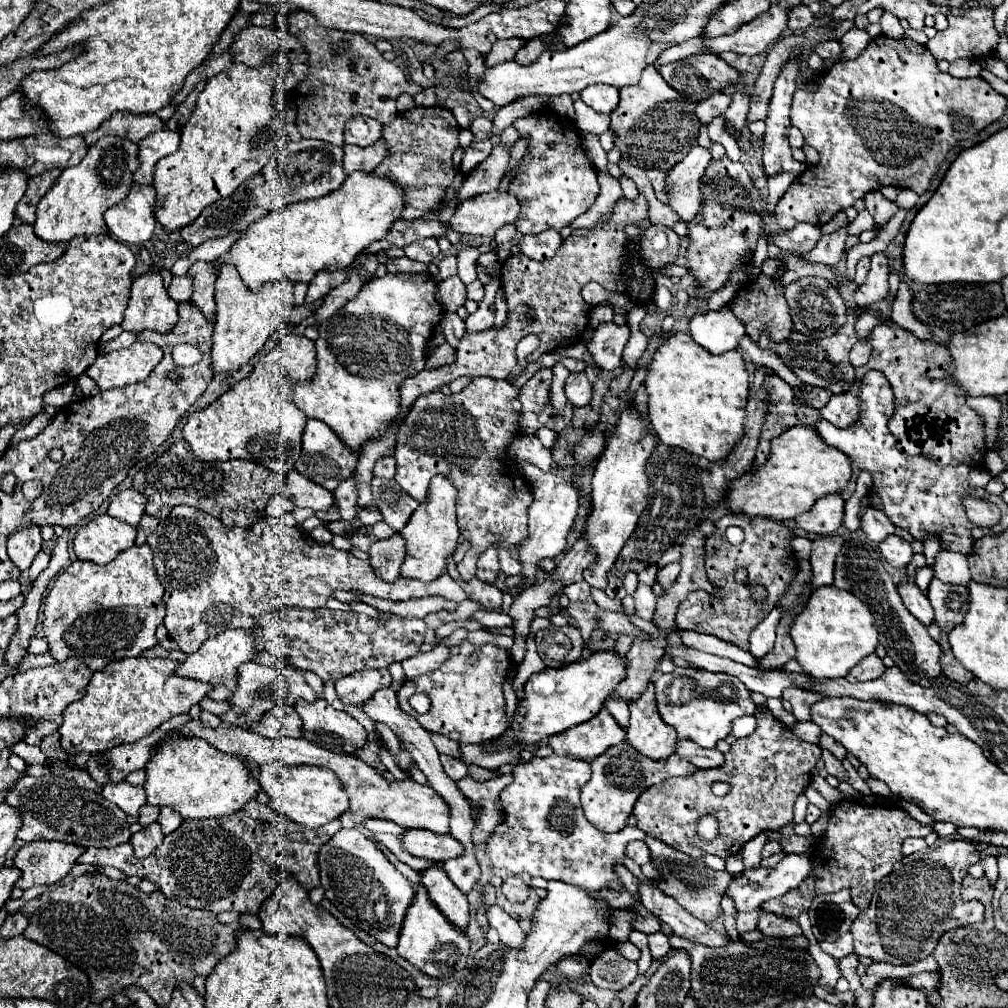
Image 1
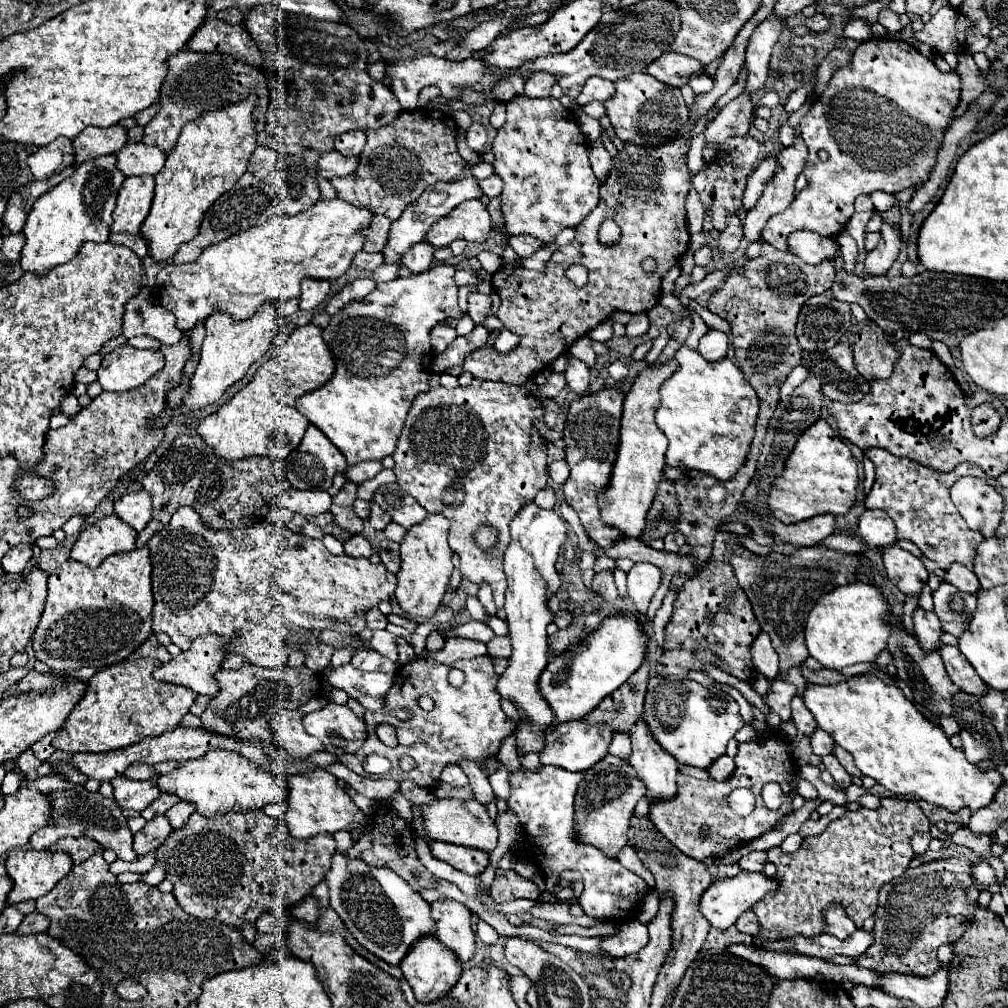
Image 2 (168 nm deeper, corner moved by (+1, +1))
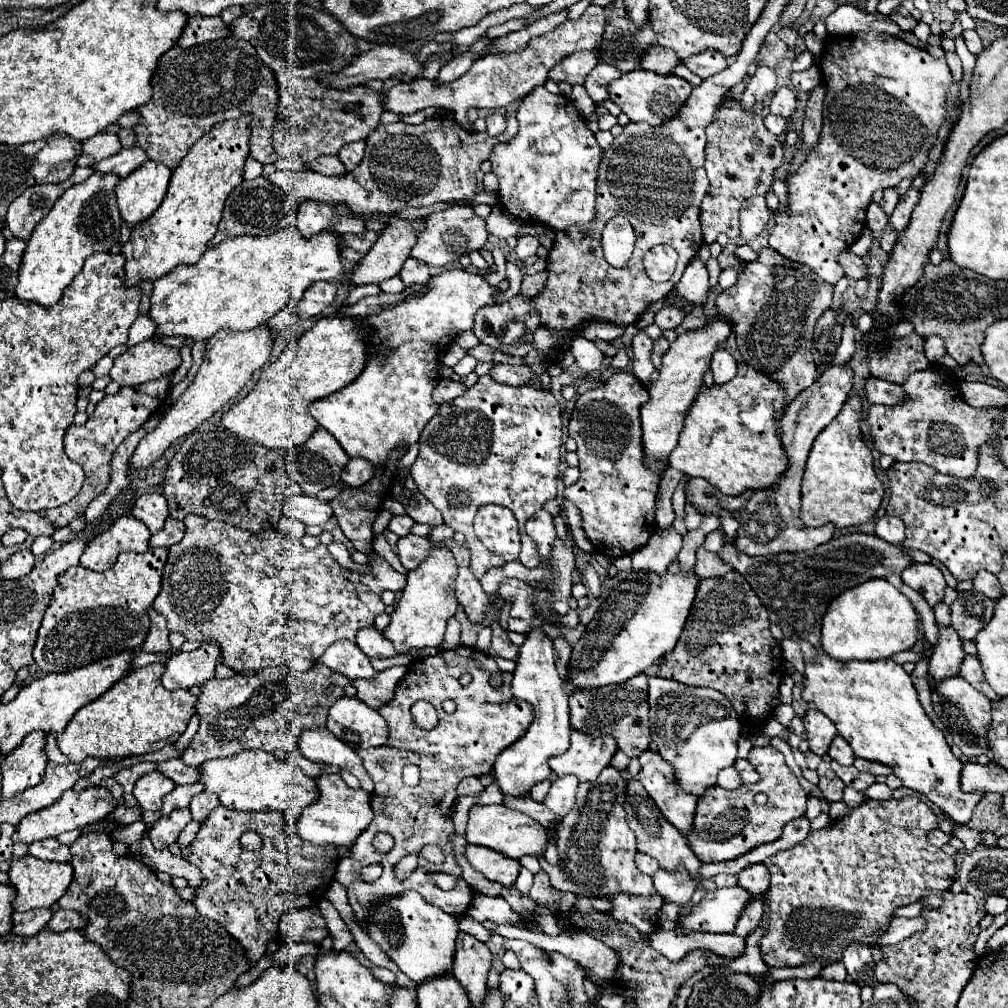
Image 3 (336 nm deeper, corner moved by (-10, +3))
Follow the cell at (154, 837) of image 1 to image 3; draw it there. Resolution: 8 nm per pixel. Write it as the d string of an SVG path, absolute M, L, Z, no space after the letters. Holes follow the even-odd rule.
M189 809L171 811L169 815L161 815L161 819L153 823L153 827L147 831L147 837L151 839L155 849L165 849L177 841L179 833L185 829L189 821L191 821Z

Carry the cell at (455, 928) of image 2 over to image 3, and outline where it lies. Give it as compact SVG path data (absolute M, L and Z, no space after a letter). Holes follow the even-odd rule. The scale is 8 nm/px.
M459 933L453 957L453 975L459 983L463 983L465 991L469 993L471 1005L479 1007L485 997L491 959L491 951L485 943L469 933Z

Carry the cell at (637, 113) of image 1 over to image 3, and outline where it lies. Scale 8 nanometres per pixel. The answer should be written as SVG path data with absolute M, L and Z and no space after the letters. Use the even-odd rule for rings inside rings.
M647 69L625 73L619 79L615 79L615 83L611 83L611 87L609 87L611 101L615 101L631 121L649 123L653 127L671 121L679 113L679 109L685 105L691 91L693 91L693 87L685 79L675 77L675 75L663 77L663 75L651 73Z

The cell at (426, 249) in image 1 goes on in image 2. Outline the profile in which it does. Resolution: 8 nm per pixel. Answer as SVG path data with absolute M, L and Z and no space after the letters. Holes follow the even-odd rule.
M422 241L422 243L416 243L414 247L410 247L404 255L402 255L402 259L400 259L400 263L404 265L404 267L408 267L412 273L424 273L424 271L428 271L430 269L430 263L432 263L432 249Z

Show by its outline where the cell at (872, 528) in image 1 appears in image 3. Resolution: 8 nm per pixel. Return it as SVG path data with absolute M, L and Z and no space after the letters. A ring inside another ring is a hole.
M883 515L877 519L877 525L875 525L875 535L887 543L893 543L893 545L899 545L903 543L905 535L903 535L905 527L903 527L903 521L897 519L897 517L889 517L889 515Z

